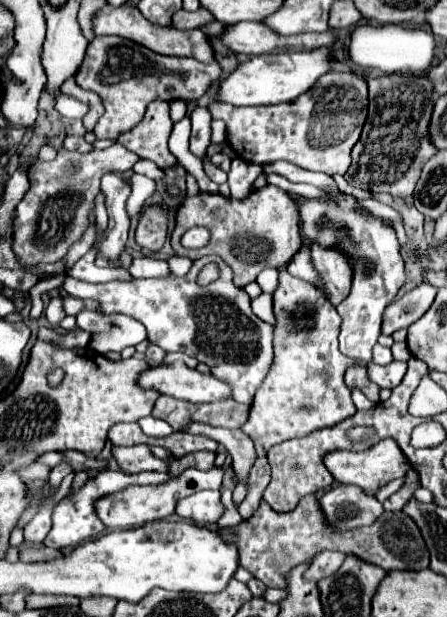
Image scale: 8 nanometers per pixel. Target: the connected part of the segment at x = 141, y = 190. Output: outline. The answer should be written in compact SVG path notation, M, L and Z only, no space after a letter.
M134 173L130 178L131 194L126 202L126 209L129 217L136 215L140 211L143 203L156 190L154 180L137 173Z

